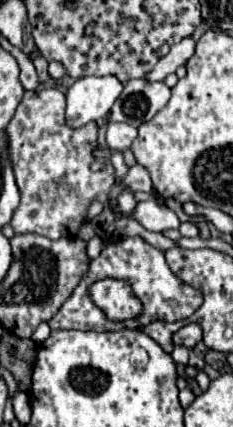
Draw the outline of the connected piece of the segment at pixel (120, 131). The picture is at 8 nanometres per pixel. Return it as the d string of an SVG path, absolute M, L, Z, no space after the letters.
M111 122L107 126L107 144L115 150L127 150L135 138L137 138L137 128L129 124Z

